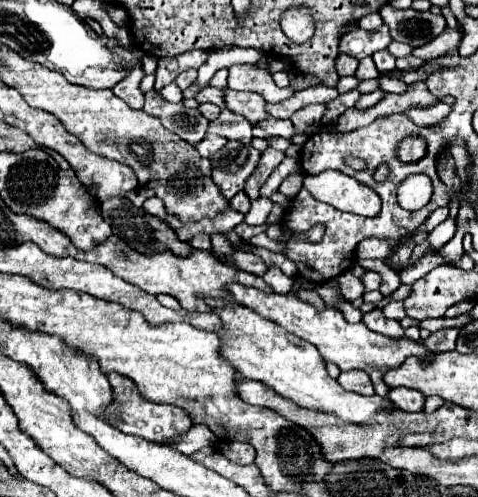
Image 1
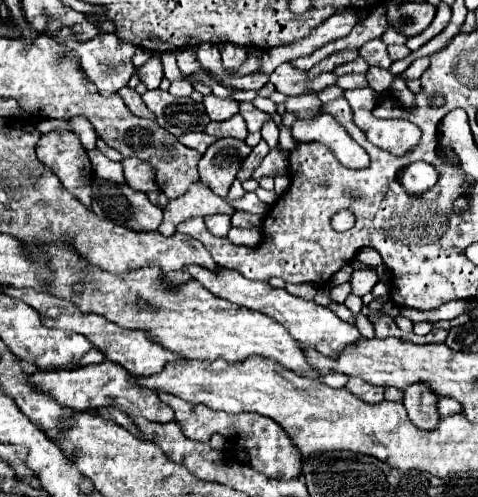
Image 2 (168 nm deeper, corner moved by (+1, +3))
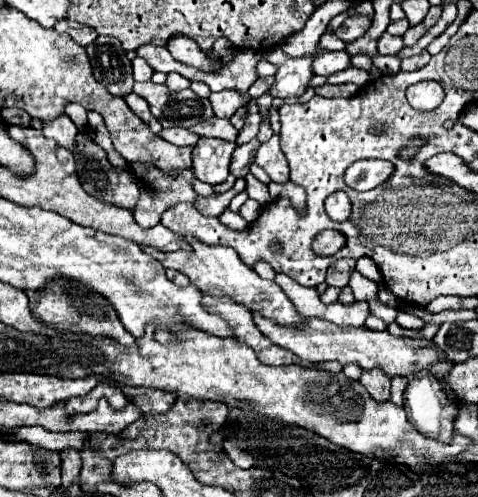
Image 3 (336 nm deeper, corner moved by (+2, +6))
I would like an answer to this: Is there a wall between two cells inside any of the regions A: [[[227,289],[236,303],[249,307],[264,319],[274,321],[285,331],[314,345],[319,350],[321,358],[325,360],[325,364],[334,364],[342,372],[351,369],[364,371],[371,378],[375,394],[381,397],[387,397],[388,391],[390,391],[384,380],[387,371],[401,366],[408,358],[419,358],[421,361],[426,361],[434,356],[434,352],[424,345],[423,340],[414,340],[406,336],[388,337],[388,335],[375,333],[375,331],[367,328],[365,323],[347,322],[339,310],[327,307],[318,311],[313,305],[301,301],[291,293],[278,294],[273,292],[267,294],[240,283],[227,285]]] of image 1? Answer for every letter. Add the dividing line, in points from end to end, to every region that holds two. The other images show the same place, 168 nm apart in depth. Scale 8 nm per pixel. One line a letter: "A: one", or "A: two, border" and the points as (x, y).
A: one

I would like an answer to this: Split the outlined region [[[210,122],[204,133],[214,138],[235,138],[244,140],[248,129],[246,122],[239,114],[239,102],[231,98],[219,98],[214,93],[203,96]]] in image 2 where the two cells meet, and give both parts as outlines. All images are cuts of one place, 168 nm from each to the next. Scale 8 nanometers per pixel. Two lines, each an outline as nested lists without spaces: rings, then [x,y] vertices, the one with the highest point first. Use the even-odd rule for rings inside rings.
[[[214,93],[203,96],[203,104],[211,121],[226,121],[239,113],[239,102],[231,98],[219,98]]]
[[[239,113],[232,116],[226,121],[210,121],[204,130],[209,136],[214,138],[235,138],[237,140],[244,140],[247,137],[248,129],[246,122]]]

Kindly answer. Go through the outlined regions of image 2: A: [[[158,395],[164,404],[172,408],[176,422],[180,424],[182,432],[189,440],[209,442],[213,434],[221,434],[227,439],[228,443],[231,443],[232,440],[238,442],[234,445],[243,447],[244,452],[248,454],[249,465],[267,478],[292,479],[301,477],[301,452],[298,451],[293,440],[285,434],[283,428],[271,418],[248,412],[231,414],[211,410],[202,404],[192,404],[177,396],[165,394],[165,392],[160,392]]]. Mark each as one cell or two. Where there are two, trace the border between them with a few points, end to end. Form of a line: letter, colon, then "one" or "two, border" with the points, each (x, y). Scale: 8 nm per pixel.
A: one

